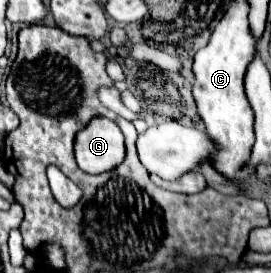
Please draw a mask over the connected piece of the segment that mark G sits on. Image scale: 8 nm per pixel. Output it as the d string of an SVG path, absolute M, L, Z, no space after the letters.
M96 117L76 135L76 161L86 173L104 173L124 161L124 135L110 119Z

